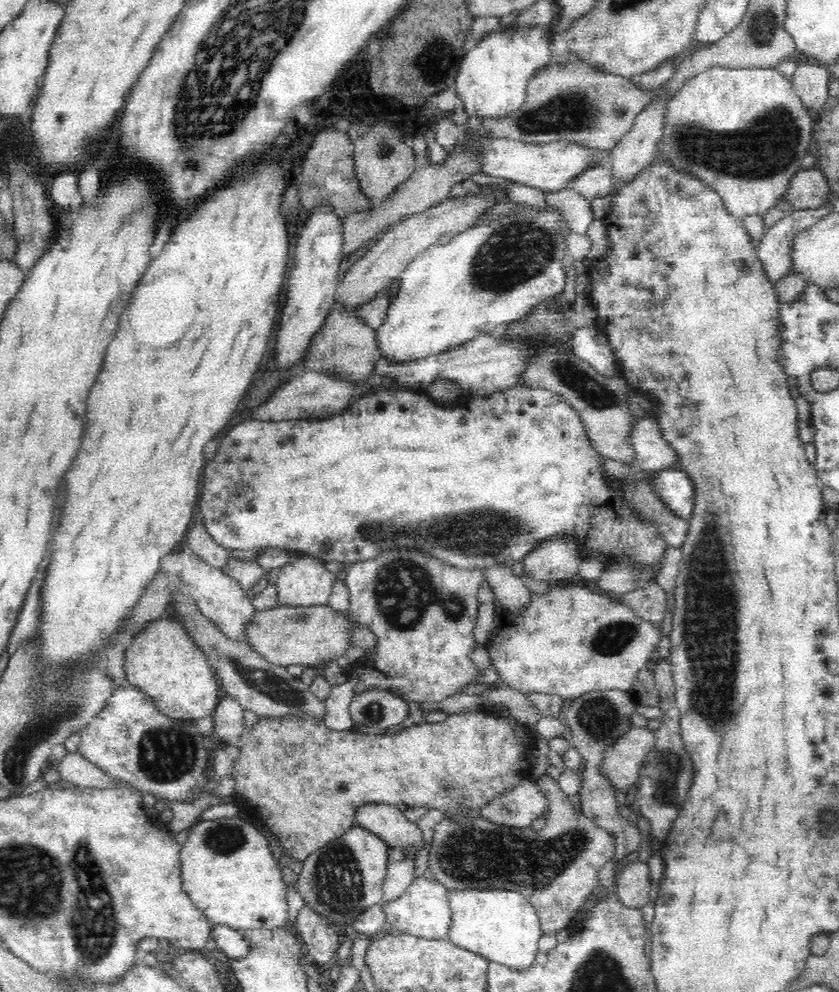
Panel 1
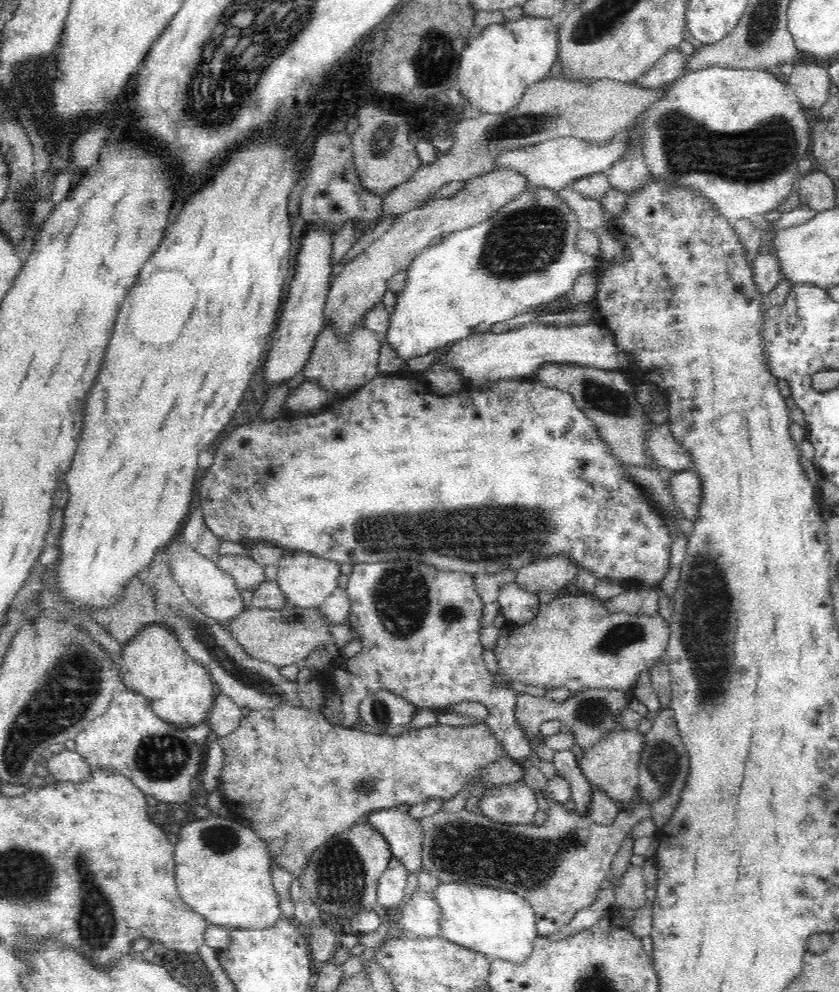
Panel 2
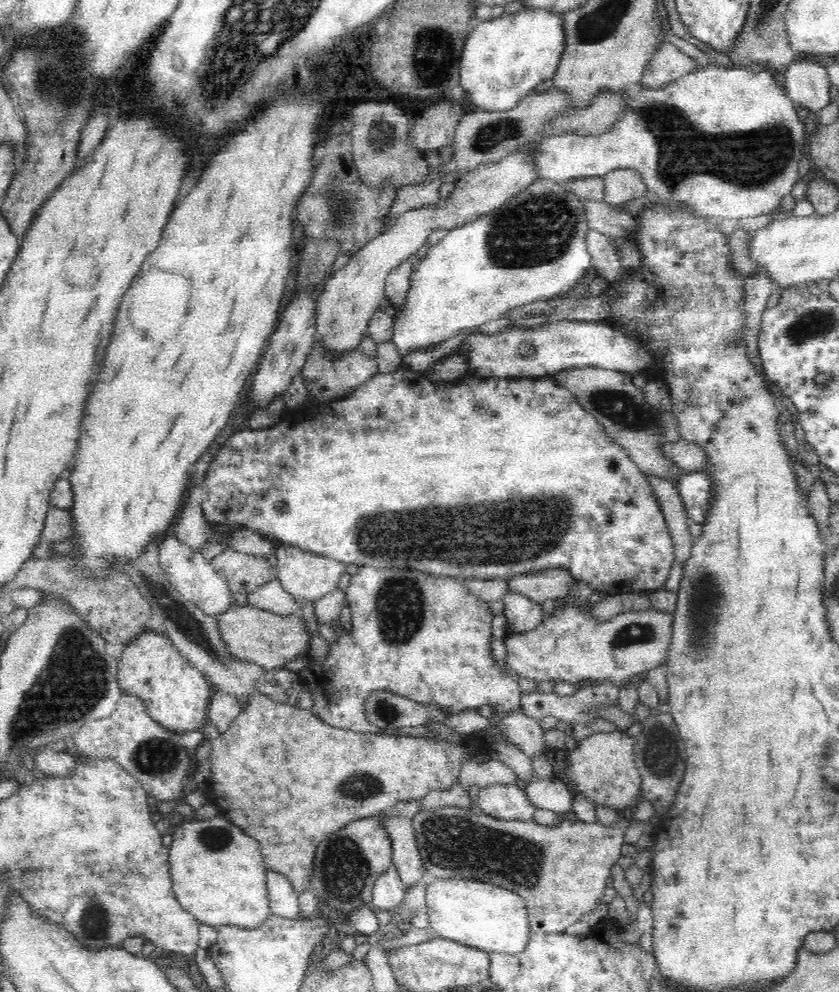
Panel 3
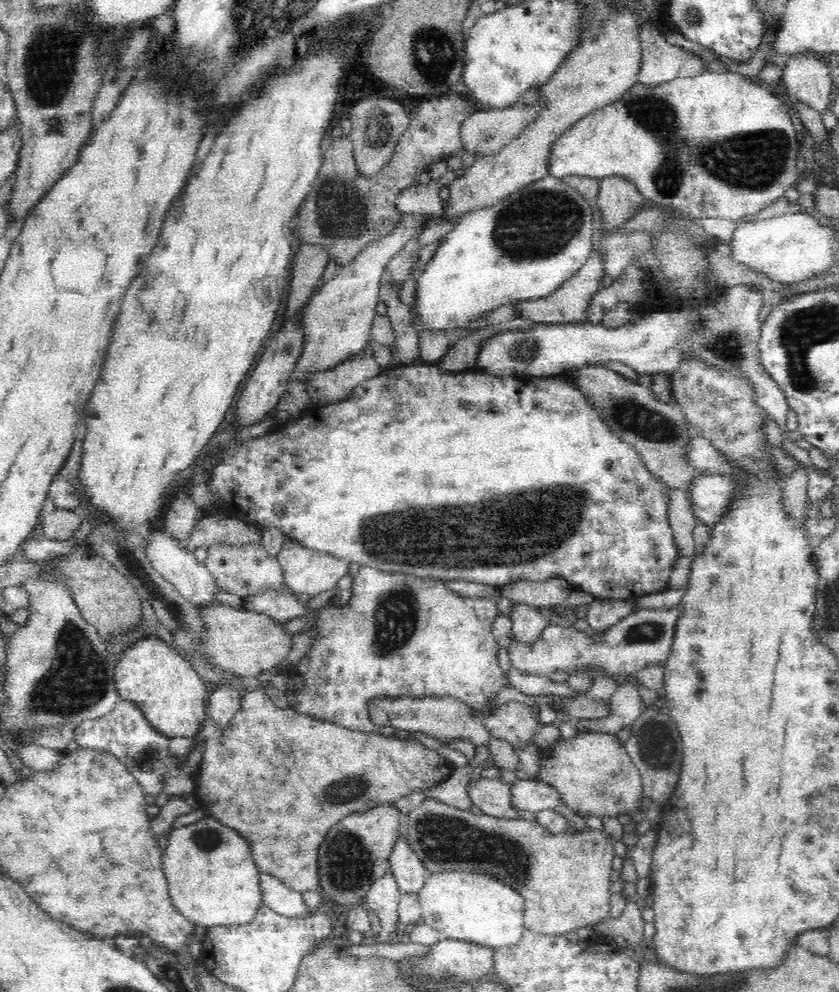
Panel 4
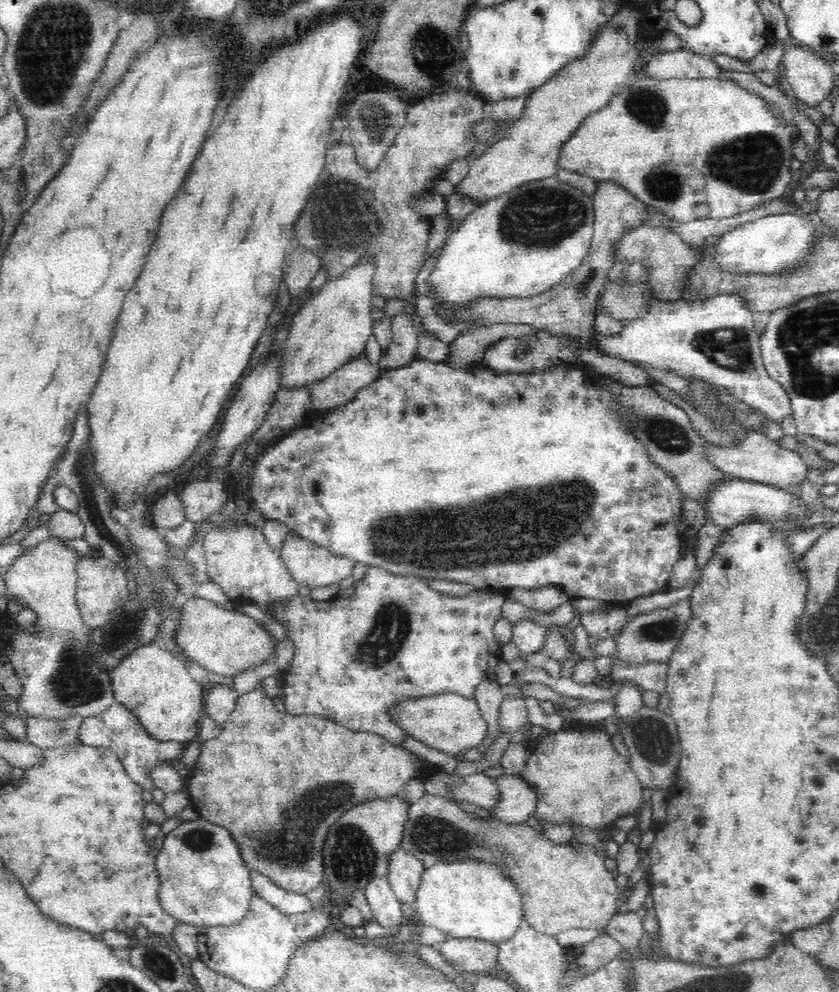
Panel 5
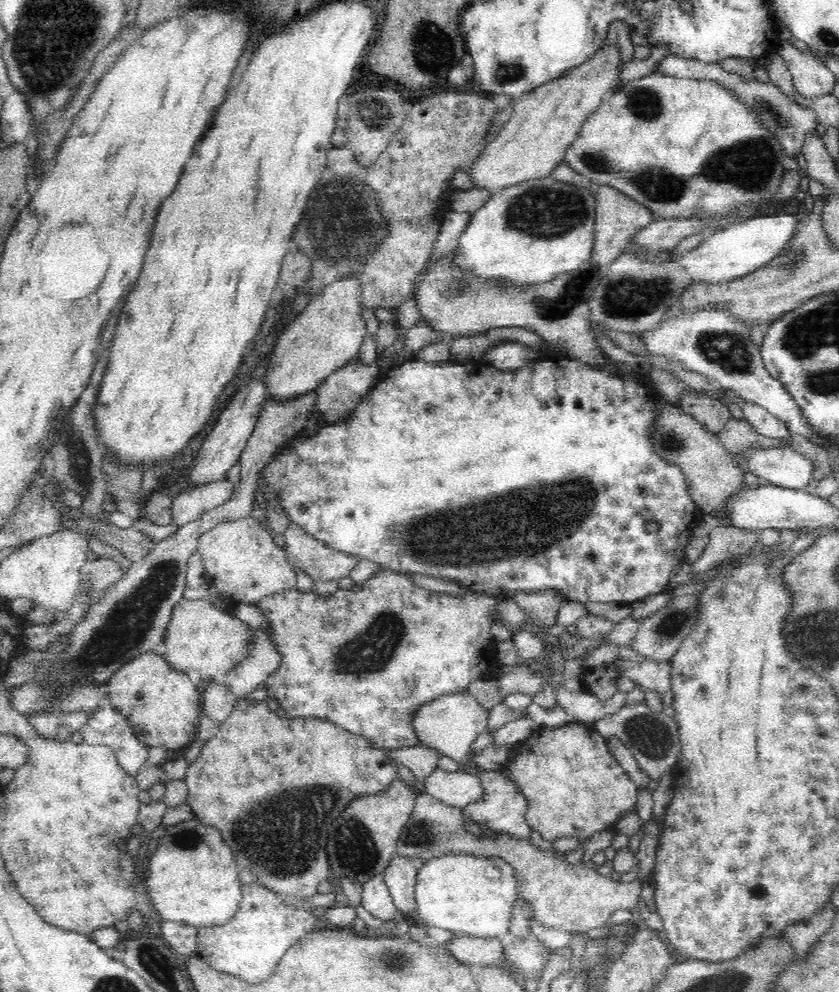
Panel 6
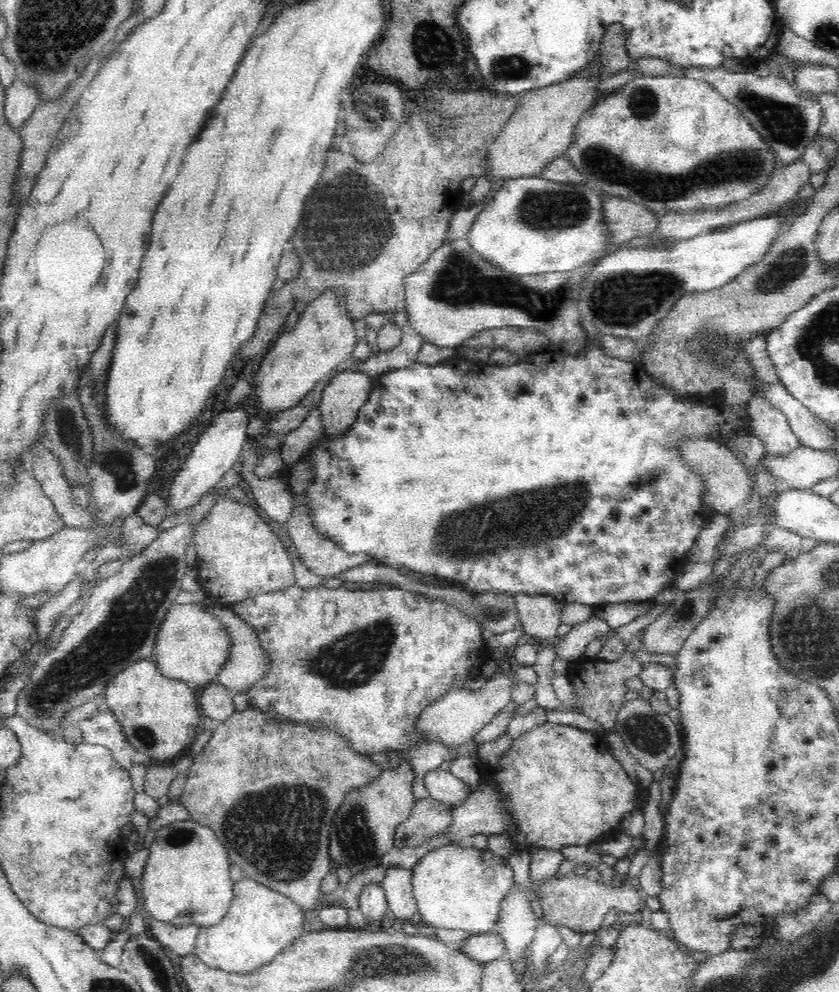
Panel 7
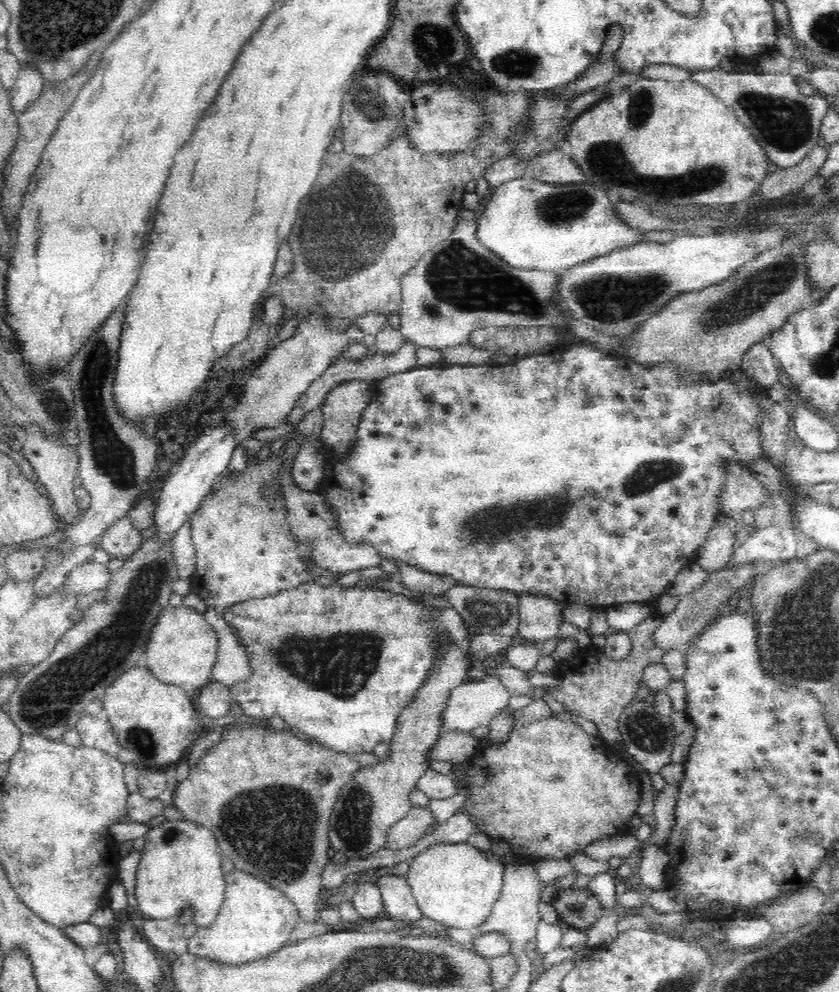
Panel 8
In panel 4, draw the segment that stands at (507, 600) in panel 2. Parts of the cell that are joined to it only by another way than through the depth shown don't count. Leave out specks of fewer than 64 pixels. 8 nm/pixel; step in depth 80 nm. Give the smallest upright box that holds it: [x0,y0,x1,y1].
[510,604,549,647]

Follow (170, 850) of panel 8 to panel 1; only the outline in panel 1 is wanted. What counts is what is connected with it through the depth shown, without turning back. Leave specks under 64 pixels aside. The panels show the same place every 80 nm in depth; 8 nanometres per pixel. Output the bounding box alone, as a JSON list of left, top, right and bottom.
[180,816,288,930]

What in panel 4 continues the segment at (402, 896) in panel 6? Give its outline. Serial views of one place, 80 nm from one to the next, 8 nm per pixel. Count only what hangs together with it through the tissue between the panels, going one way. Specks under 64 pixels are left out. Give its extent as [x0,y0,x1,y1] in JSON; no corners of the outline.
[389,830,428,894]

